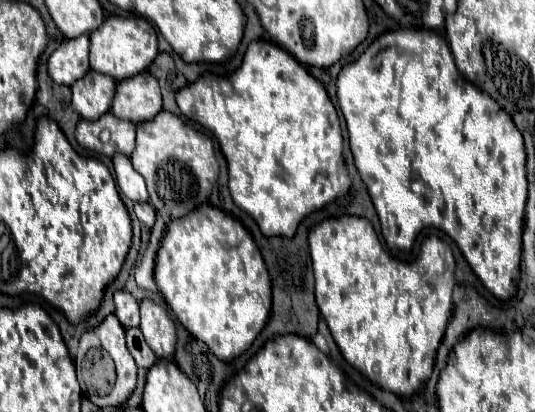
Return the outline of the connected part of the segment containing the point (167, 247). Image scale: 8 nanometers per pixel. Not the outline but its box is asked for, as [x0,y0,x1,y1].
[154,204,272,362]

